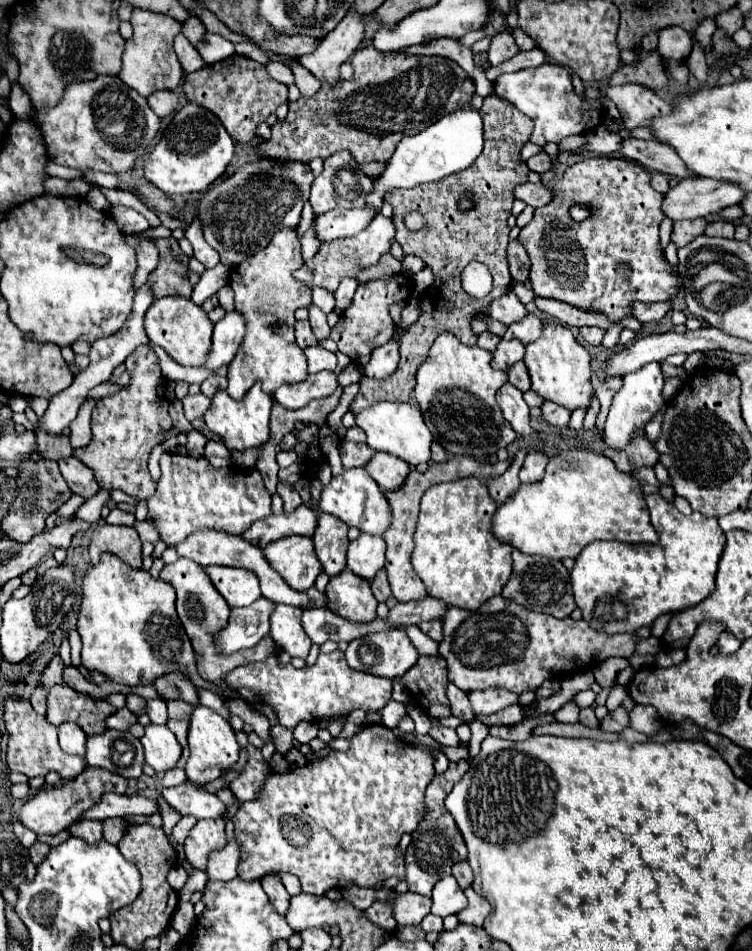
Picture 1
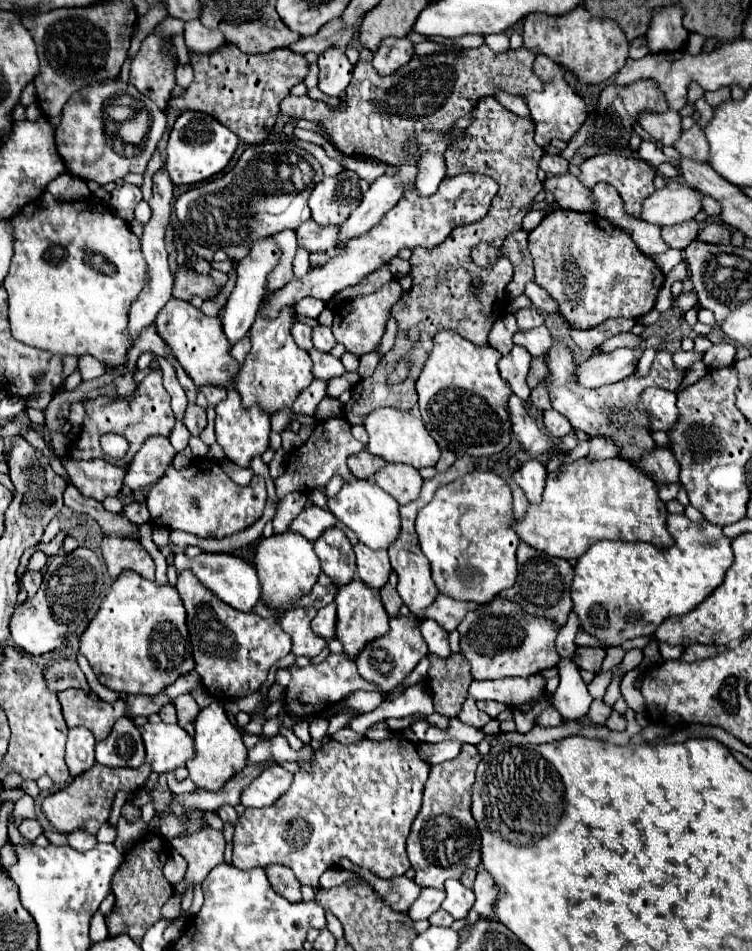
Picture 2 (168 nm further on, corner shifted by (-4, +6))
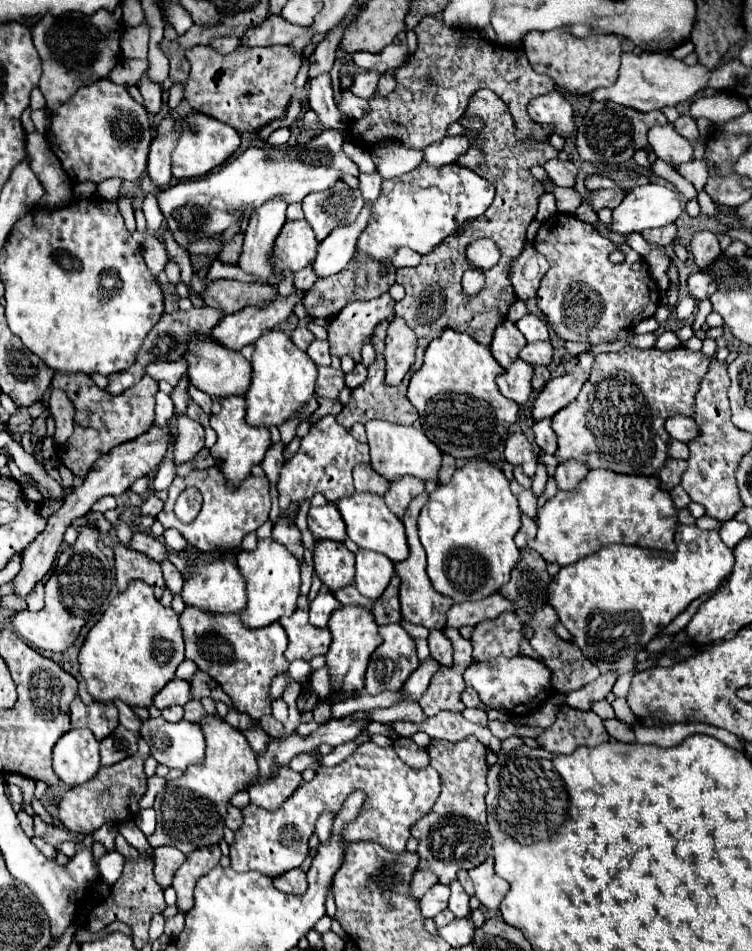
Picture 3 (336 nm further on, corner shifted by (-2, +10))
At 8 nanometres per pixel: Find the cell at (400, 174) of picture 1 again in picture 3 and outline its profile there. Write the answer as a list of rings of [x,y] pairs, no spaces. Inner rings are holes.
[[[366,202],[354,222],[336,226],[320,242],[318,256],[314,260],[314,270],[320,278],[338,274],[354,258],[354,244],[372,218],[372,206],[374,206],[374,202]]]

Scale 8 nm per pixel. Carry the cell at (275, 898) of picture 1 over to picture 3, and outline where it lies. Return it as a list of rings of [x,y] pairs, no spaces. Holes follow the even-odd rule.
[[[300,868],[284,872],[274,878],[274,886],[286,894],[302,894],[306,892],[306,874]]]

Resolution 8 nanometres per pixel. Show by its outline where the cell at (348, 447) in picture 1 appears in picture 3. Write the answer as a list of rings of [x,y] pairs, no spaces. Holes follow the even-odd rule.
[[[366,462],[366,464],[358,464],[356,468],[354,468],[354,486],[356,486],[356,490],[368,490],[368,492],[376,492],[376,494],[384,494],[386,492],[386,488],[388,488],[388,480],[382,476],[382,474],[378,474],[374,468],[372,468],[372,464],[370,462]]]

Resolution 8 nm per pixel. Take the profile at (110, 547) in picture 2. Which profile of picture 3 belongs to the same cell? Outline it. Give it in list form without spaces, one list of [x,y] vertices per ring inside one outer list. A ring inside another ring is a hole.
[[[122,544],[114,548],[116,558],[116,586],[122,592],[130,580],[142,580],[154,588],[158,598],[164,592],[164,578],[160,564],[142,552],[130,550]]]

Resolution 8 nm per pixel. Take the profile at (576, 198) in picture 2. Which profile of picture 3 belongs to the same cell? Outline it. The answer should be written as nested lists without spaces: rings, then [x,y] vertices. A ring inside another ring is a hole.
[[[590,190],[588,200],[590,200],[590,206],[594,208],[594,212],[598,212],[602,208],[614,210],[622,202],[622,192],[618,192],[618,190]]]

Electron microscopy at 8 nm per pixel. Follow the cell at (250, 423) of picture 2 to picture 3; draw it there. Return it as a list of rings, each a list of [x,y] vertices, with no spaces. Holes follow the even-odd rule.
[[[226,396],[220,400],[222,410],[216,416],[210,416],[210,424],[218,434],[216,444],[210,448],[210,454],[216,458],[218,468],[224,472],[226,480],[232,484],[240,484],[248,474],[254,464],[260,464],[270,442],[270,430],[266,426],[250,426],[244,420],[244,410],[246,406],[242,404],[242,396]]]

